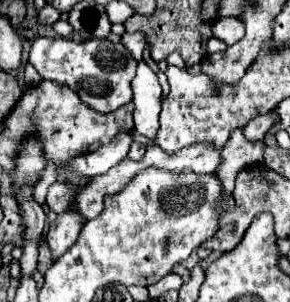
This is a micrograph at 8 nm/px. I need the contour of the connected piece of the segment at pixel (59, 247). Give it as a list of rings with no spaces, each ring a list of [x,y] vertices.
[[[71,208],[65,214],[59,214],[53,222],[49,222],[49,230],[47,230],[47,244],[51,250],[51,260],[59,260],[77,240],[79,232],[81,232],[81,218],[79,214],[75,214]]]

